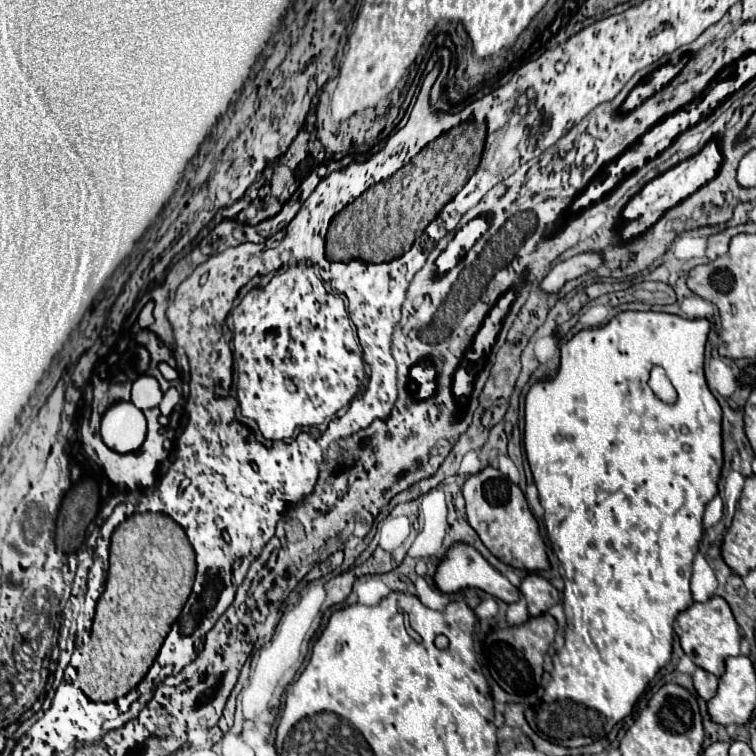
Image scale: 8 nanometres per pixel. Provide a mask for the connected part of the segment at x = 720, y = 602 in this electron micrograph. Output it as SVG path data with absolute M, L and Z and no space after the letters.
M710 597L704 603L692 603L686 611L678 615L678 625L682 629L680 643L684 653L702 669L708 673L720 677L724 673L724 661L728 657L740 655L740 641L738 641L738 623L728 607L728 603L722 597Z

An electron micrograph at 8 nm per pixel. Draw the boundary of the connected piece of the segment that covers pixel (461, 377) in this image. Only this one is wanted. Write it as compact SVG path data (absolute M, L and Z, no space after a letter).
M458 371L456 379L454 379L454 393L456 397L462 401L464 397L468 397L472 391L472 375L468 375L468 371Z

